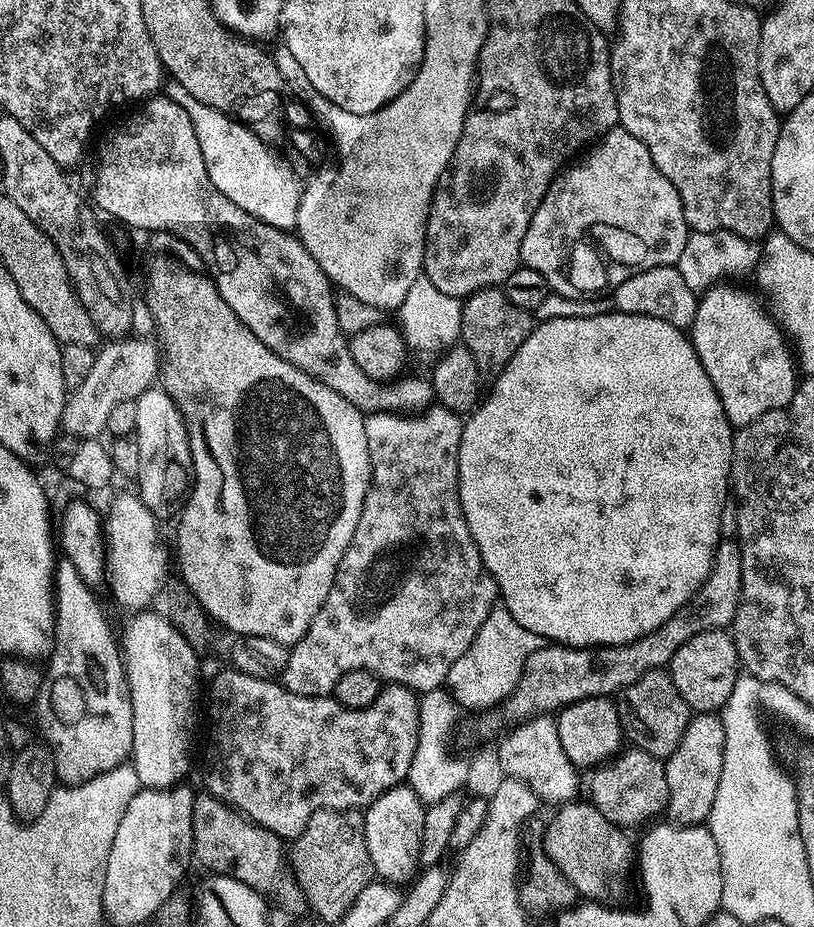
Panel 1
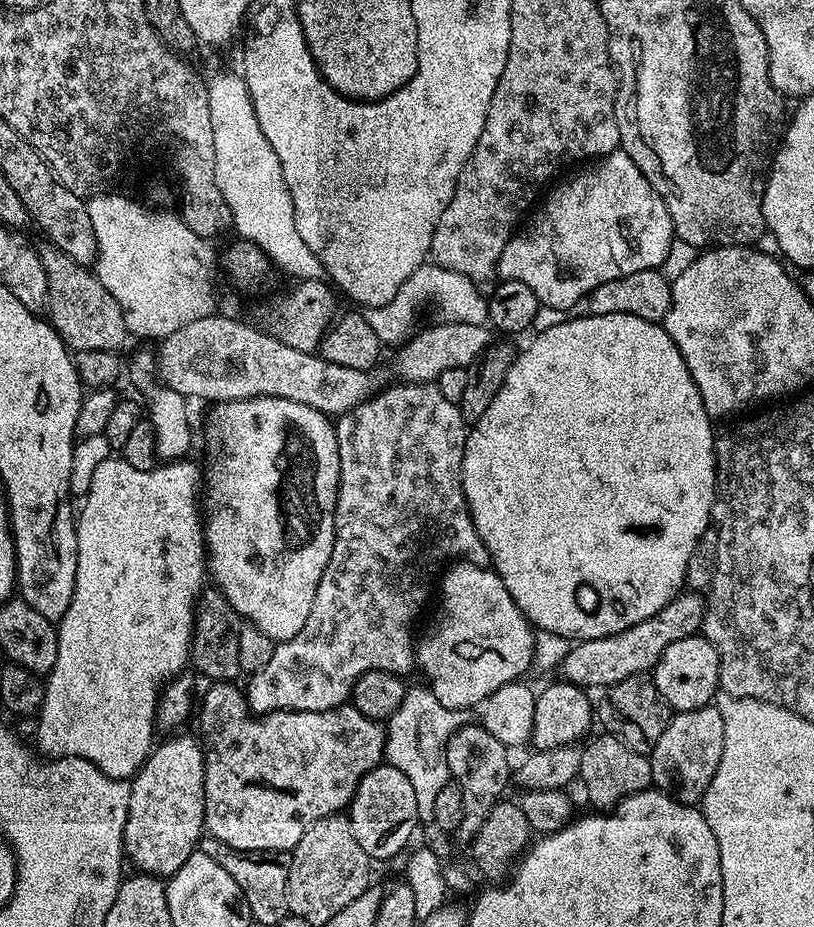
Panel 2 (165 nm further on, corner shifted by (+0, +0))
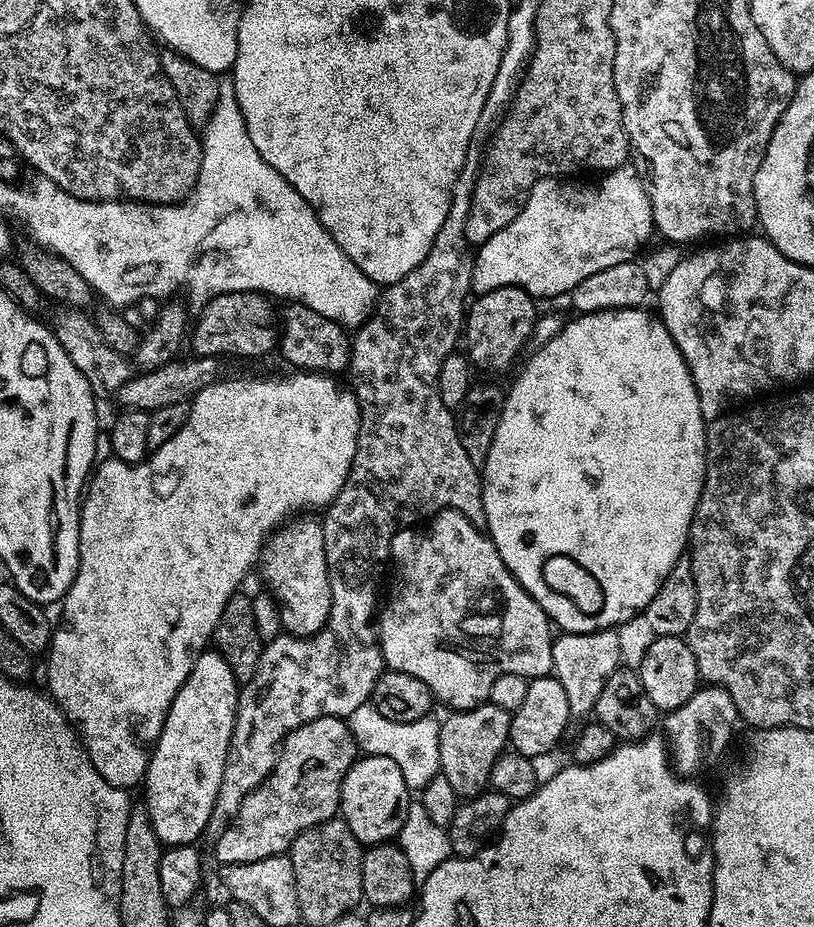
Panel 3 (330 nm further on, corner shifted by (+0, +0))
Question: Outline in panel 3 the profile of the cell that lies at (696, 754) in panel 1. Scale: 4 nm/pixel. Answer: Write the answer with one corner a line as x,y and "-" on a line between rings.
701,686
696,689
686,702
682,702
682,706
678,706
673,712
667,713
662,720
662,728
668,731
666,735
666,744
670,749
670,763
676,769
679,775
685,778
699,777
699,772
704,772
720,755
724,752
724,747
732,740
732,723
737,723
738,717
736,707
734,706
734,698
730,698
730,694
726,694
724,688
715,686

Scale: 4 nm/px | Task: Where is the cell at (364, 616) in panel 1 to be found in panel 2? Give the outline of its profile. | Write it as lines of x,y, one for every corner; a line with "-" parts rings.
396,382
393,388
379,392
369,396
367,400
354,406
346,415
335,421
340,454
340,485
336,499
334,550
330,554
330,562
326,562
326,570
318,582
318,594
314,594
314,606
310,606
310,618
306,618
306,626
302,626
302,630
298,630
298,634
294,634
294,638
279,641
273,656
270,657
270,663
262,670
251,673
247,677
246,695
248,707
253,713
325,712
328,708
341,707
351,697
356,679
370,670
386,670
398,677
407,677
407,672
411,668
417,667
414,636
412,640
412,623
415,622
416,615
423,610
424,603
428,600
428,591
431,588
433,591
434,581
445,571
449,562
461,560
483,568
489,567
488,551
478,538
478,530
472,521
464,493
464,443
469,436
470,428
462,418
460,405
446,402
446,398
442,398
442,390
438,390
435,383

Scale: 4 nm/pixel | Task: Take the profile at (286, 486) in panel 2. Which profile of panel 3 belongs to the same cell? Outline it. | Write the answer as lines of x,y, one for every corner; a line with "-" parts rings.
304,514
277,528
260,549
258,573
264,579
263,587
271,592
280,607
282,626
289,636
312,636
322,631
332,605
324,526
319,519
310,517

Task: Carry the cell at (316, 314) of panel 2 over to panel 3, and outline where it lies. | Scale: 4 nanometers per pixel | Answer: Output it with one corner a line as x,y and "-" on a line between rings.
227,292
215,296
199,309
200,317
195,317
194,327
190,332
190,348
197,357
215,356
264,356
267,352
275,353
280,338
281,321
278,308
262,292

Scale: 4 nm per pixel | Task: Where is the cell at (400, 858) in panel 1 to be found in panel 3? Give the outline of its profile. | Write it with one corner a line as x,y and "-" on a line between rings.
361,755
340,784
339,815
350,826
354,838
358,838
361,845
364,846
395,841
402,830
402,822
406,822
409,803
410,791
405,779
402,778
402,771
399,770
397,763
392,762
390,758

